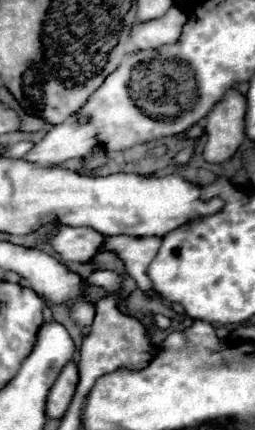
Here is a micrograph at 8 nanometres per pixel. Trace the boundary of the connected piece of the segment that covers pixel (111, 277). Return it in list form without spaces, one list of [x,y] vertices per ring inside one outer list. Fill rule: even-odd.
[[[94,271],[92,277],[88,279],[88,283],[104,287],[108,293],[120,291],[120,287],[122,287],[122,279],[114,271]]]

